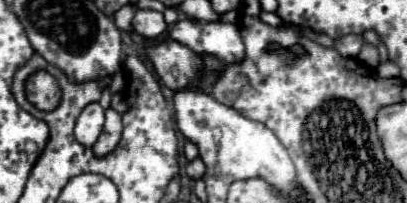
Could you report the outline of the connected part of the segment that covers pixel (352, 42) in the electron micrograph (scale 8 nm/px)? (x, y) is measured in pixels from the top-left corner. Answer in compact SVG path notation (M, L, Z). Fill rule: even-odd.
M348 34L346 38L338 38L334 48L336 48L342 56L350 56L350 58L354 58L354 56L358 56L362 44L364 44L364 38L362 38L360 34Z

